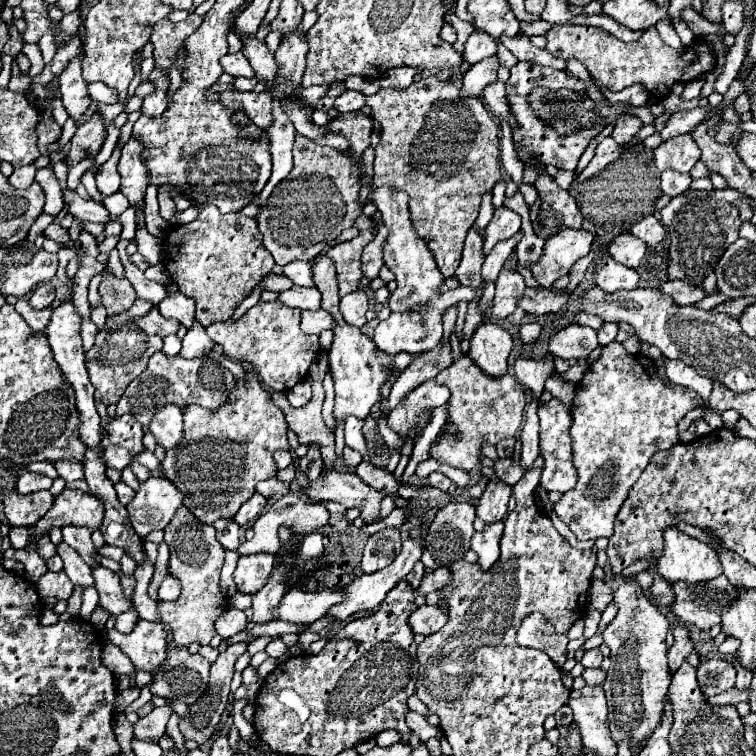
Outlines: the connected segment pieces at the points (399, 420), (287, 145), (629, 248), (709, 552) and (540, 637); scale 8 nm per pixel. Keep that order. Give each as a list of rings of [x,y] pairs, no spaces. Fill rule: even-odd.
[[[426,380],[416,386],[388,416],[388,426],[402,438],[408,436],[412,428],[422,430],[430,420],[430,410],[444,404],[450,398],[450,390],[436,380]]]
[[[274,100],[272,114],[274,114],[274,124],[266,132],[270,136],[270,152],[272,152],[274,168],[268,184],[264,186],[264,192],[260,192],[260,200],[266,200],[272,194],[272,188],[280,180],[284,180],[284,176],[288,176],[288,172],[292,170],[292,144],[294,144],[296,130],[292,128],[288,116],[280,112],[280,100]]]
[[[628,232],[616,236],[608,248],[610,256],[628,268],[638,268],[646,256],[646,250],[648,246],[640,238],[634,238]]]
[[[670,526],[664,530],[664,550],[656,562],[656,572],[672,582],[704,582],[720,576],[722,564],[708,544]]]
[[[538,612],[528,614],[522,620],[522,624],[518,628],[518,644],[546,652],[560,668],[566,662],[568,638],[564,634],[558,634],[554,630],[554,626]]]

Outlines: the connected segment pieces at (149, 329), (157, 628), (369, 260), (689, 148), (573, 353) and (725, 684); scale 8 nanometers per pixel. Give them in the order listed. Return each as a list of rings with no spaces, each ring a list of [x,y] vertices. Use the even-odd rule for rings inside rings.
[[[152,308],[152,312],[144,318],[138,318],[138,326],[146,332],[146,334],[158,334],[158,336],[168,336],[168,334],[176,334],[180,324],[176,320],[166,320],[164,316],[160,316],[158,308]]]
[[[140,620],[130,634],[106,630],[106,642],[118,646],[136,666],[136,670],[156,672],[166,656],[166,632],[162,622]]]
[[[380,222],[376,240],[372,244],[368,244],[368,248],[364,248],[364,254],[362,254],[362,268],[364,268],[366,278],[376,278],[382,264],[384,264],[384,260],[382,260],[382,244],[386,244],[386,236],[388,236],[388,230]]]
[[[676,136],[676,140],[666,140],[654,150],[654,164],[658,170],[676,168],[678,172],[690,172],[694,160],[700,160],[700,150],[692,136]]]
[[[570,324],[568,328],[560,330],[550,338],[550,344],[548,344],[548,352],[552,352],[554,356],[560,356],[562,360],[588,358],[594,348],[598,348],[596,330],[588,326],[578,326],[578,324]]]
[[[706,660],[698,666],[698,686],[704,696],[716,696],[736,682],[736,668],[728,660]]]

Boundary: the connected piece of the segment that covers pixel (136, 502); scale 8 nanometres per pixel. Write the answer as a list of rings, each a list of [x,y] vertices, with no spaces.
[[[148,478],[140,484],[134,500],[126,506],[130,524],[138,536],[146,538],[152,530],[164,530],[184,496],[168,478]]]

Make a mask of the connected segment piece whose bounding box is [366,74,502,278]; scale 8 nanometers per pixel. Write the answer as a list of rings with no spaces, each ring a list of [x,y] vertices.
[[[430,74],[426,78],[422,78],[420,82],[410,84],[408,88],[380,88],[374,96],[366,96],[366,106],[372,110],[372,118],[380,122],[382,130],[380,130],[380,144],[376,146],[376,158],[374,158],[374,182],[376,184],[390,184],[390,186],[398,186],[402,190],[408,192],[410,196],[410,216],[412,216],[412,224],[416,228],[416,232],[426,240],[430,252],[436,258],[436,264],[440,268],[440,272],[444,274],[444,278],[452,278],[460,258],[462,258],[462,248],[464,248],[464,240],[466,234],[472,226],[472,222],[478,216],[478,208],[480,208],[480,200],[486,192],[492,192],[494,184],[502,180],[502,172],[500,172],[500,138],[498,138],[498,126],[492,120],[492,116],[488,114],[488,110],[484,108],[482,100],[478,96],[464,96],[462,94],[462,76],[458,76],[456,80],[438,80],[436,74]]]

